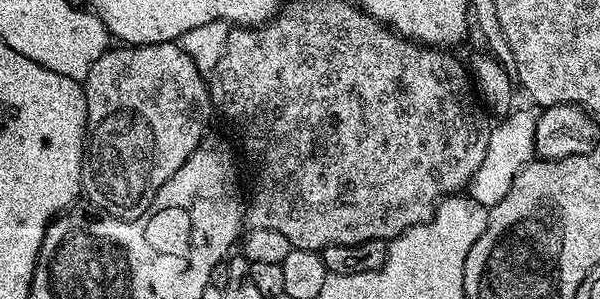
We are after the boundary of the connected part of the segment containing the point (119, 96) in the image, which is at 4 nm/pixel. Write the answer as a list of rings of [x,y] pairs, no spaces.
[[[177,42],[118,45],[115,48],[115,51],[114,48],[107,49],[102,54],[100,61],[96,61],[96,65],[92,65],[88,77],[84,80],[86,92],[86,138],[84,143],[88,148],[88,157],[83,158],[82,161],[82,190],[85,198],[90,198],[87,200],[99,211],[104,211],[117,219],[135,219],[143,215],[154,199],[154,194],[170,180],[172,173],[176,173],[176,169],[180,169],[180,165],[184,165],[184,161],[188,161],[188,157],[192,157],[192,153],[200,145],[200,141],[207,138],[206,122],[209,121],[210,115],[212,116],[212,104],[210,88],[203,72],[199,71],[198,66],[192,61],[192,57],[188,57],[188,53],[184,53],[184,49]]]

